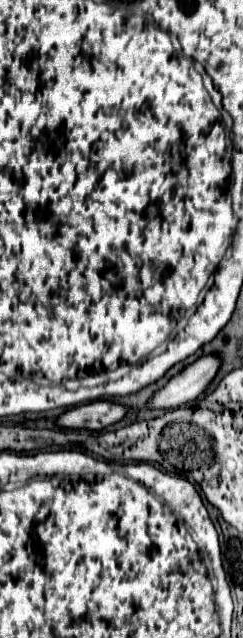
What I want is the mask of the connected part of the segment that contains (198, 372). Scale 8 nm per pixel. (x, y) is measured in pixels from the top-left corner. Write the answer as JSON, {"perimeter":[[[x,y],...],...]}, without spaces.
{"perimeter":[[[218,354],[200,356],[196,362],[184,366],[182,372],[174,374],[160,390],[156,390],[146,406],[150,410],[170,410],[196,400],[212,384],[220,366],[222,358]]]}

